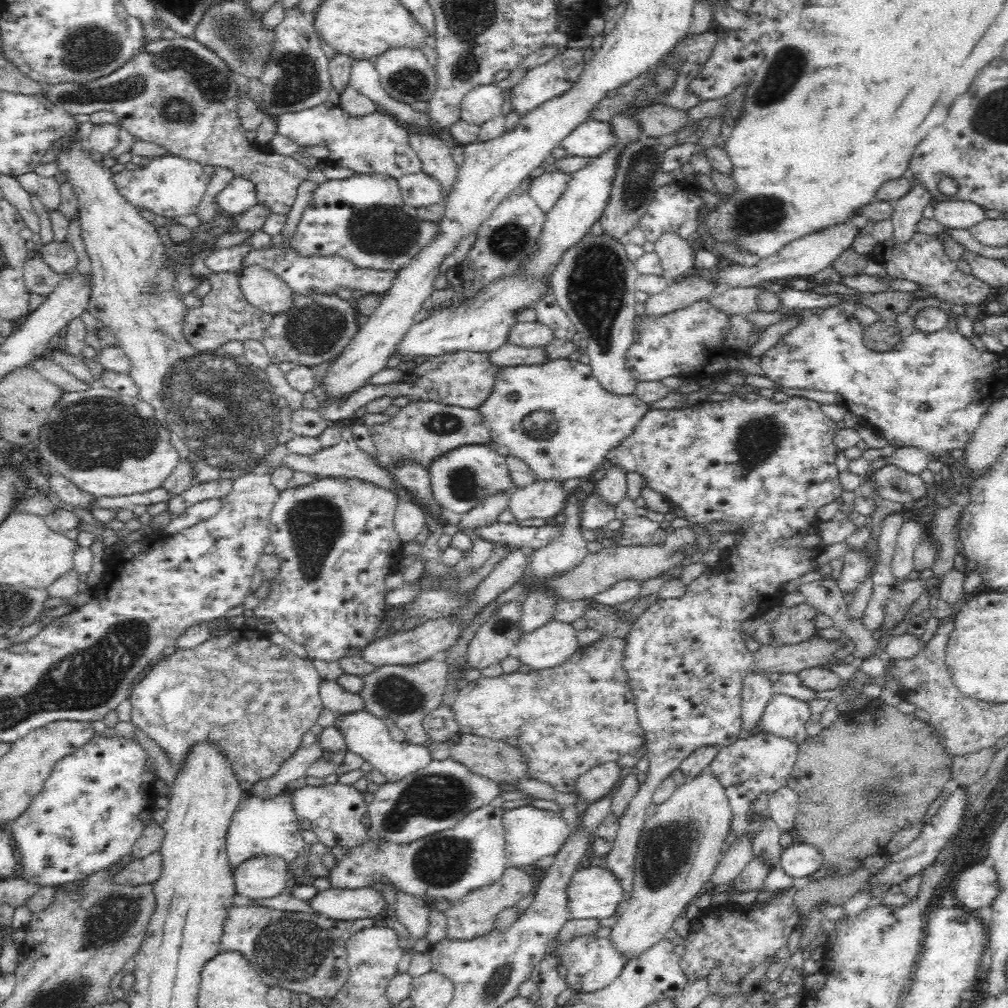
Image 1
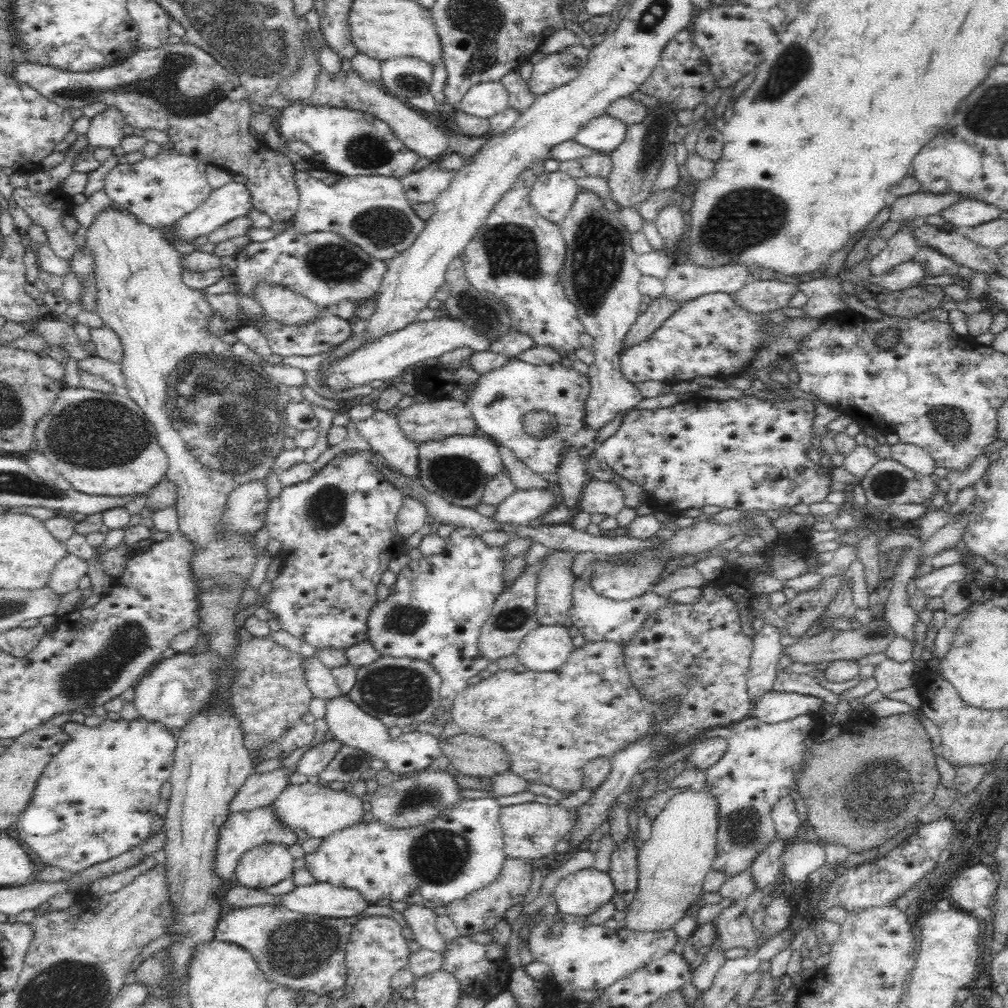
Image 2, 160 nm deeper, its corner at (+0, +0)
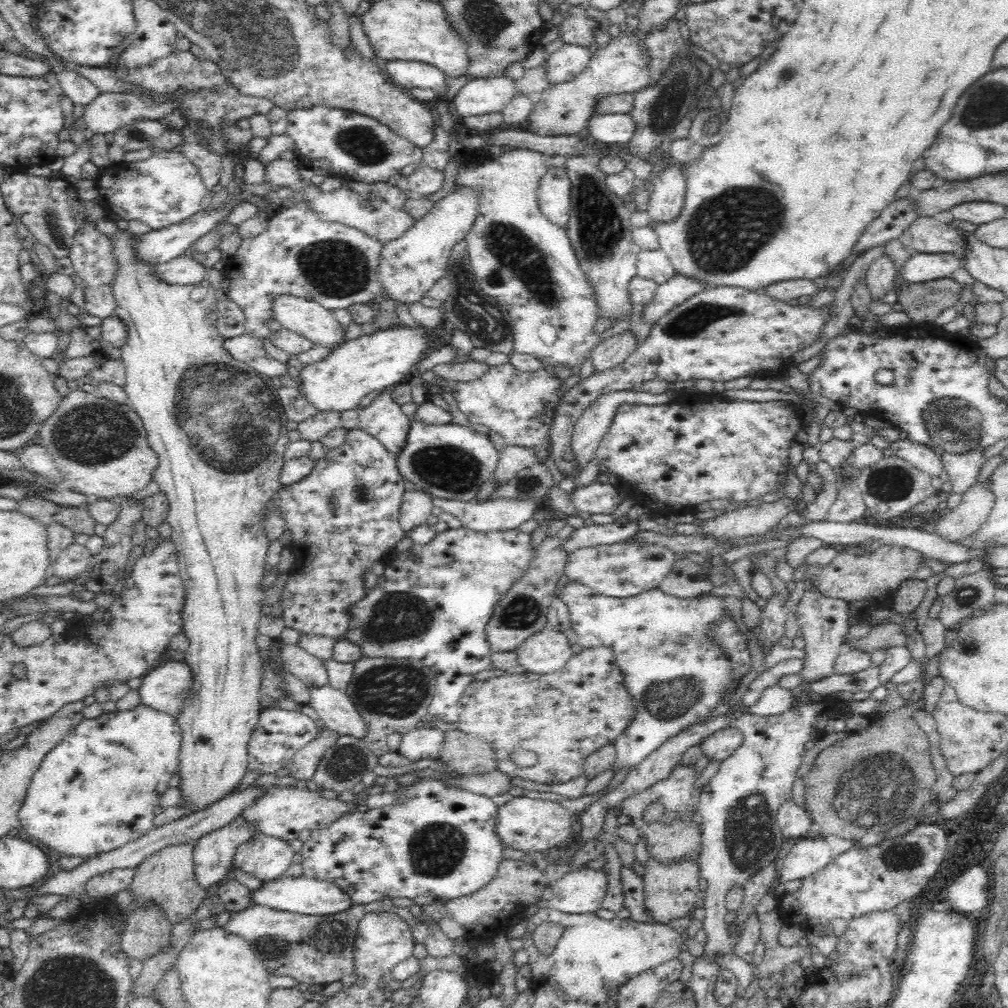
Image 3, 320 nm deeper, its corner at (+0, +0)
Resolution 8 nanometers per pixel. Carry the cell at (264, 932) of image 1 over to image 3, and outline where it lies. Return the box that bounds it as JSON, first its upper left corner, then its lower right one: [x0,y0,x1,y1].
[223,898,417,986]

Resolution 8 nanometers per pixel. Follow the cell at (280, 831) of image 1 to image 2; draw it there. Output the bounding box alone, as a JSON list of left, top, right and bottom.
[214,805,301,881]

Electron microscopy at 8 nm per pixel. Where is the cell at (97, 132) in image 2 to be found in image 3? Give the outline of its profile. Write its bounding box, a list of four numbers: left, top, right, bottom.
[83,91,174,134]

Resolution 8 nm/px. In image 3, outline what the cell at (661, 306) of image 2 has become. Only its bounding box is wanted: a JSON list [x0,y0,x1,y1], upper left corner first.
[589,329,636,373]

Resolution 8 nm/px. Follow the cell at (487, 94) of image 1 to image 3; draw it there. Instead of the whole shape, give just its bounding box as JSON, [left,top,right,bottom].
[451,76,517,118]

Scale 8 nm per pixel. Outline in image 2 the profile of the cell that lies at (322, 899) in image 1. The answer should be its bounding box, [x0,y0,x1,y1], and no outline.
[277,881,369,918]

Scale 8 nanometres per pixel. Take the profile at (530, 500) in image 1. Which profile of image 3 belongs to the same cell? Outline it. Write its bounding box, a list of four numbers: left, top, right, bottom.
[432,496,543,532]

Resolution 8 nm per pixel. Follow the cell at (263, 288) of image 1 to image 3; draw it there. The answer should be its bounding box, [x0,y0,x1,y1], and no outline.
[273,296,346,350]

